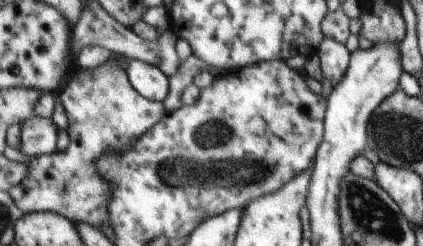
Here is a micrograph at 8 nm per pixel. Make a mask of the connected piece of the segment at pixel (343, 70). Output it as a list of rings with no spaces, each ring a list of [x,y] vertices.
[[[326,36],[315,53],[319,56],[323,77],[331,80],[335,88],[347,74],[351,52],[344,44]]]

